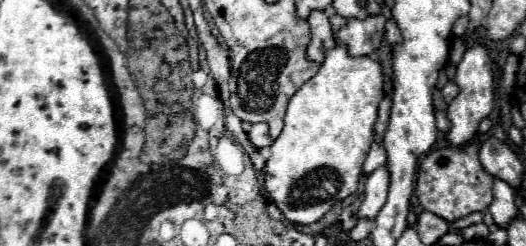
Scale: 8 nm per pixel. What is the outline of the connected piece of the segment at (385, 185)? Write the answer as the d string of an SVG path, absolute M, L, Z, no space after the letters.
M381 166L367 176L365 200L359 208L359 218L375 218L387 200L387 192L389 192L389 170L387 166Z

